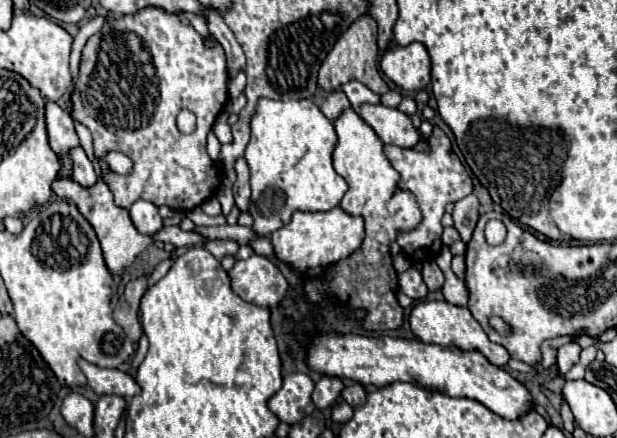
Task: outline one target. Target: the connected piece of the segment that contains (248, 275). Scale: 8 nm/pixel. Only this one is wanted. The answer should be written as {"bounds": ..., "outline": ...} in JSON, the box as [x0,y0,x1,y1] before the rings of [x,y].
{"bounds":[228,254,290,306],"outline":[[[258,254],[248,260],[238,260],[228,274],[234,292],[242,300],[258,306],[276,306],[290,288],[280,268],[270,258]]]}

